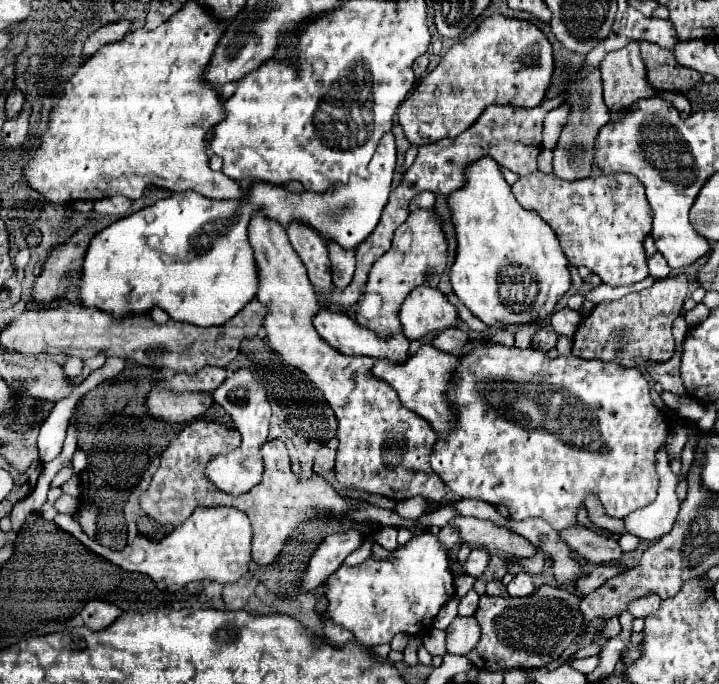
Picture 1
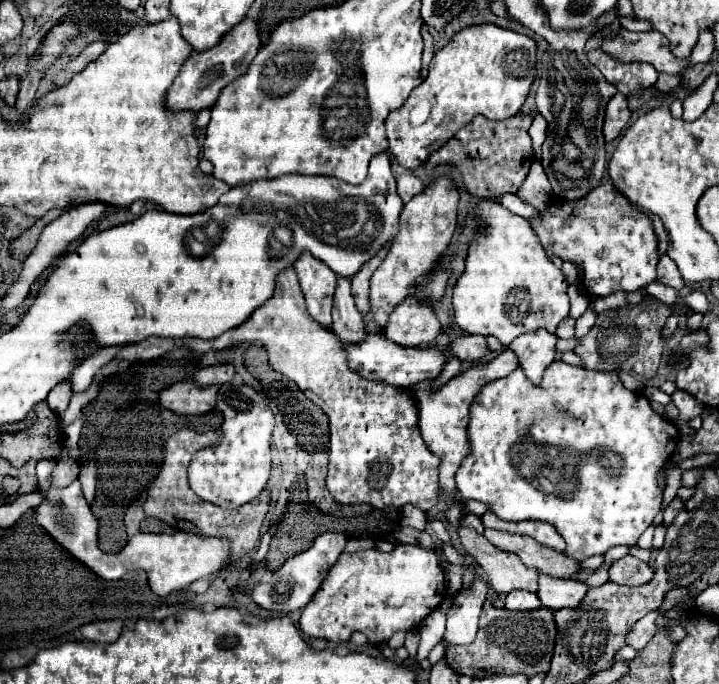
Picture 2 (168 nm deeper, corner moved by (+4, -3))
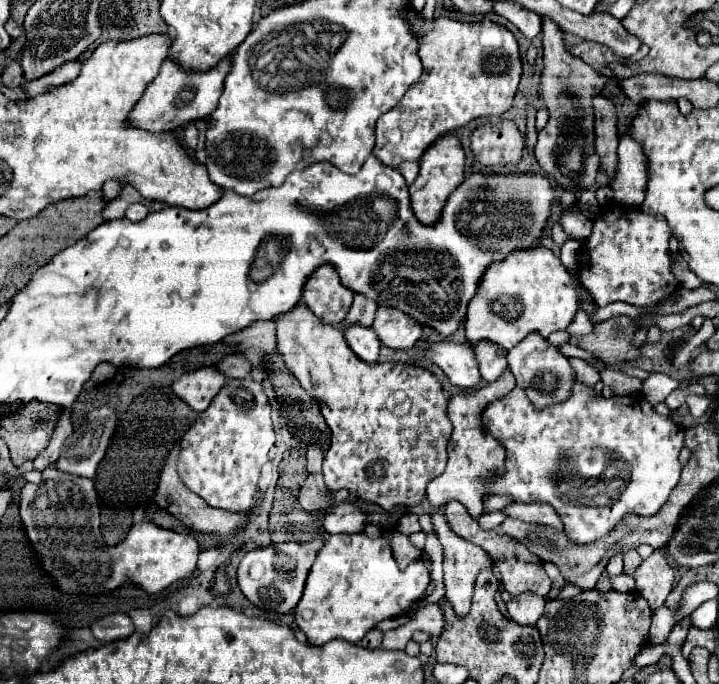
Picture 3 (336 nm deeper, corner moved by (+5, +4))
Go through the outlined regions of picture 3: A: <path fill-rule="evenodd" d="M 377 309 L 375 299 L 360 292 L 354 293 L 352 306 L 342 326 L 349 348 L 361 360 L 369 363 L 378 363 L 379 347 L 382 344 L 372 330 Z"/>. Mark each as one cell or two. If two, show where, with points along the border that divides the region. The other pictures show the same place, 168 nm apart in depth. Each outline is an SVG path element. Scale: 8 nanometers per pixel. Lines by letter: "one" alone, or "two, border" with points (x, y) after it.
A: two, border (343, 325), (347, 322), (359, 321), (363, 325), (371, 327)

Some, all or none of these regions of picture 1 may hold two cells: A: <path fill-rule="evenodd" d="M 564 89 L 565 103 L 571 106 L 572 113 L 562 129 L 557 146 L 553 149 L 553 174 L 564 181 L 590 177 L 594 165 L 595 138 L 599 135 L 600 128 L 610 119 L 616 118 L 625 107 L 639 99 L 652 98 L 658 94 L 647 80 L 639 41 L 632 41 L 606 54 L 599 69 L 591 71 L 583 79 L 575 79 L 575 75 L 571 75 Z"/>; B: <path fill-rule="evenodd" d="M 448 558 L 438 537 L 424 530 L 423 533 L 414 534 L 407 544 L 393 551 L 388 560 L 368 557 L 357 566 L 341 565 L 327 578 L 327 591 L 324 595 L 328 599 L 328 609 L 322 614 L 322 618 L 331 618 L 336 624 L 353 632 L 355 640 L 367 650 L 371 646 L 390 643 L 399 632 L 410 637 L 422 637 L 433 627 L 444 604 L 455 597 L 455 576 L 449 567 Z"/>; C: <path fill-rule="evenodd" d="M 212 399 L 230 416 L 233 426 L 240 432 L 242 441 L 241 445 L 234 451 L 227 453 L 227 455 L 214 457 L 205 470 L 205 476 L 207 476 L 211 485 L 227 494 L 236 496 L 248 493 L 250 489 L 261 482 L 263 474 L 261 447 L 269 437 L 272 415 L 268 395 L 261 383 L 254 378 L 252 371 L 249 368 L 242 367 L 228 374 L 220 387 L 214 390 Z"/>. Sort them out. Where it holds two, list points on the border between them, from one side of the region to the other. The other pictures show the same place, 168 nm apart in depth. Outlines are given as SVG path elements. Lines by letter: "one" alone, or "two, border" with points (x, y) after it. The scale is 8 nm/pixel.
A: two, border (599, 69), (603, 101), (612, 117)
B: one
C: one

